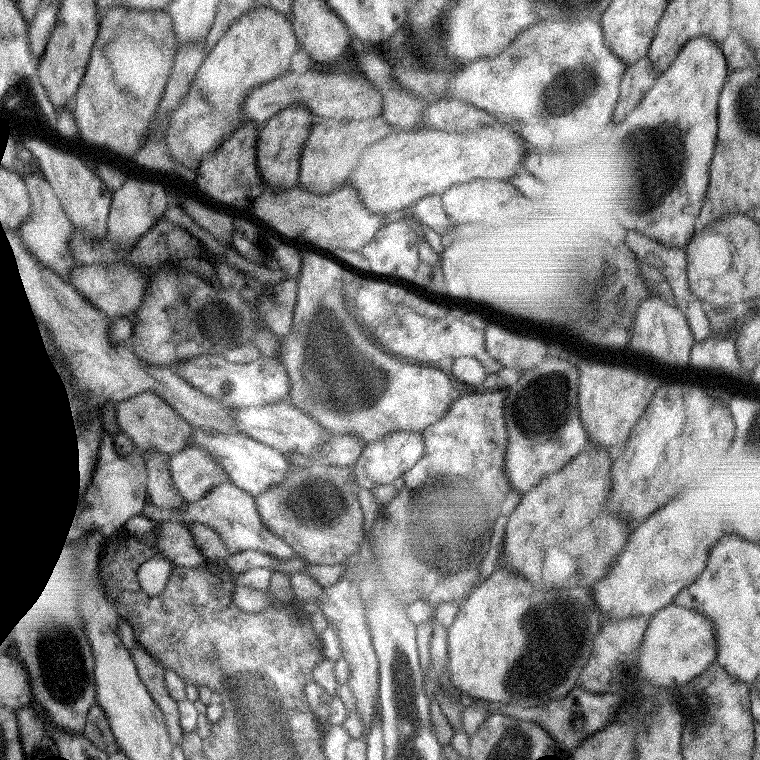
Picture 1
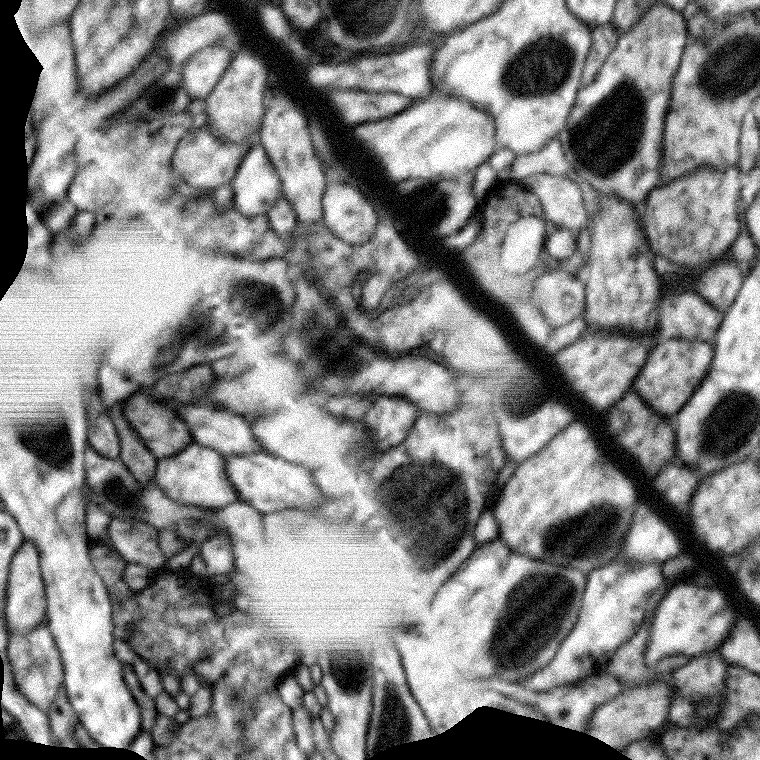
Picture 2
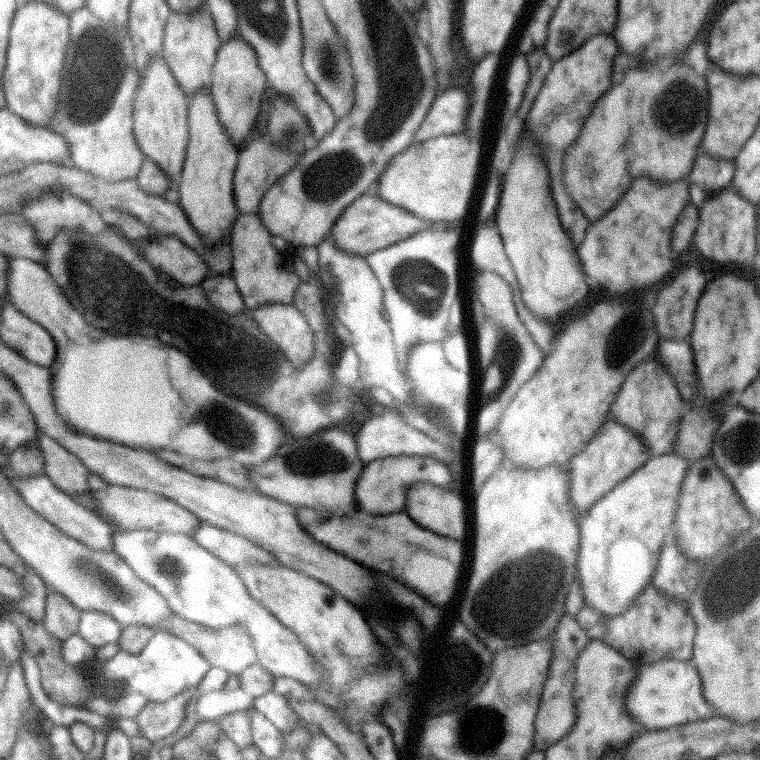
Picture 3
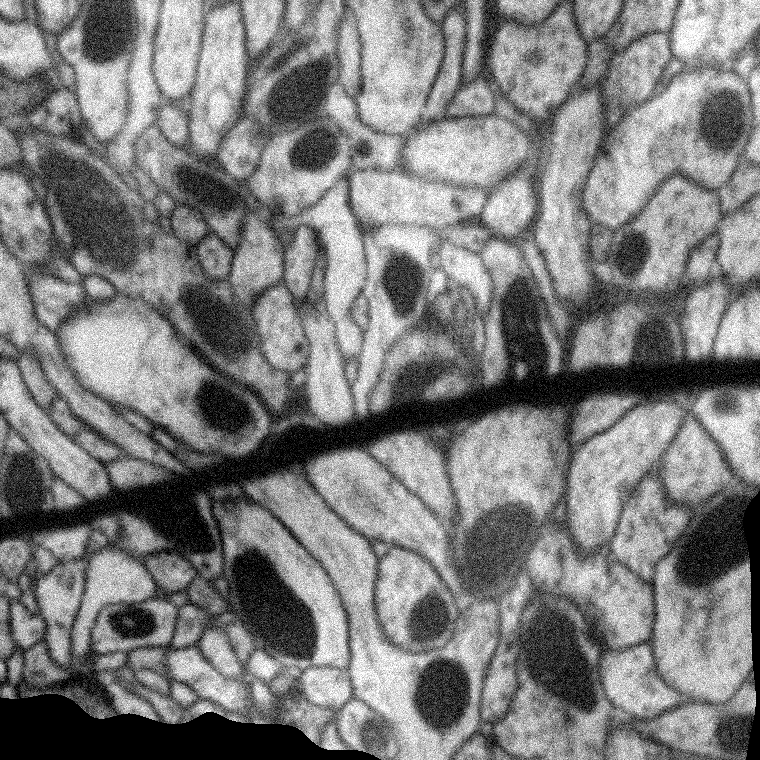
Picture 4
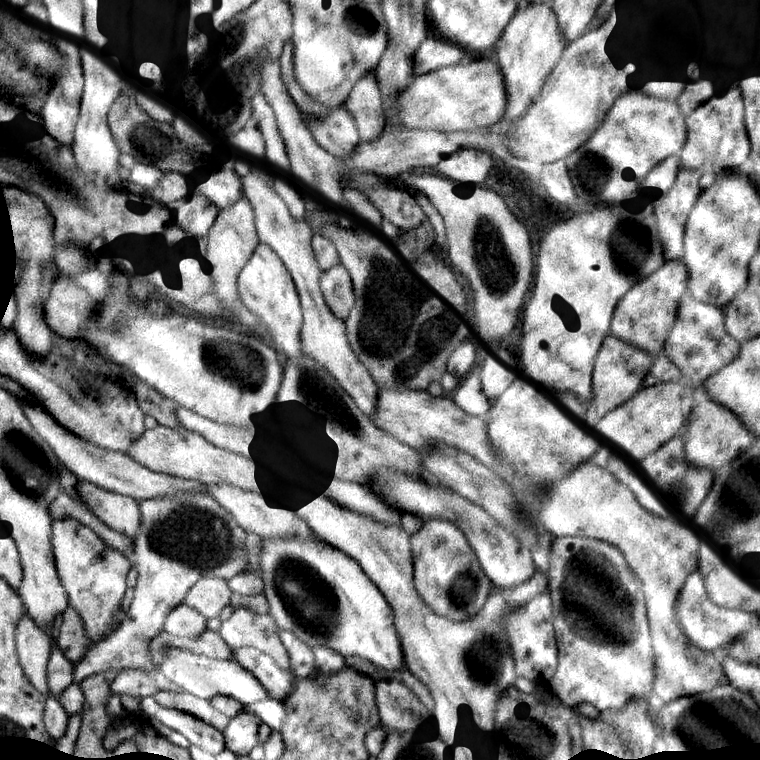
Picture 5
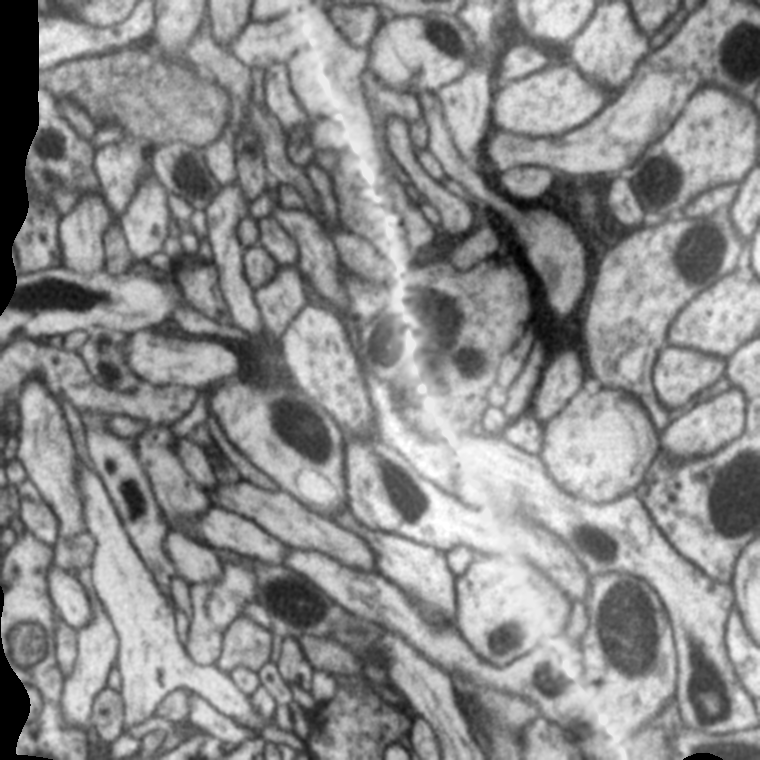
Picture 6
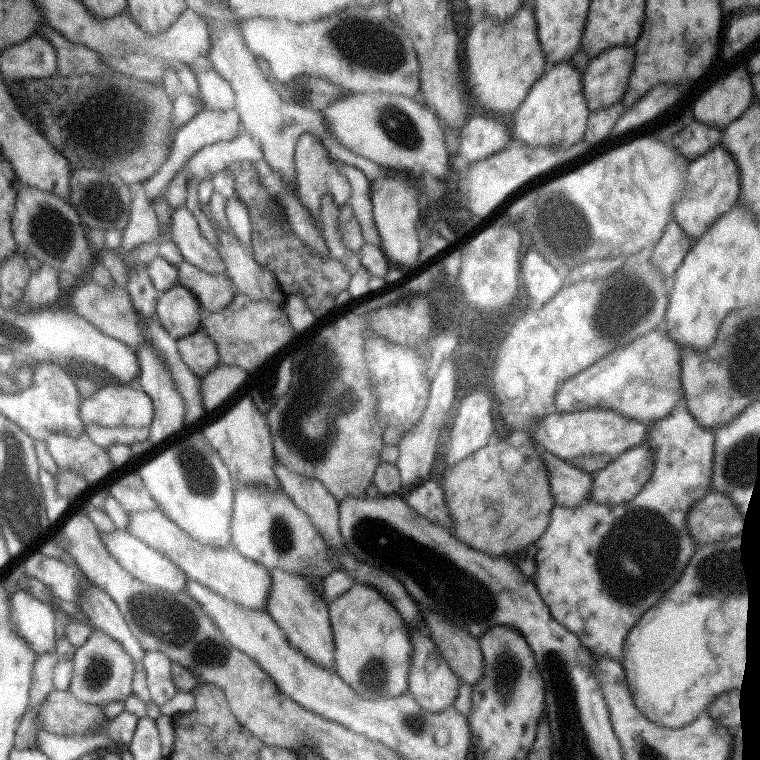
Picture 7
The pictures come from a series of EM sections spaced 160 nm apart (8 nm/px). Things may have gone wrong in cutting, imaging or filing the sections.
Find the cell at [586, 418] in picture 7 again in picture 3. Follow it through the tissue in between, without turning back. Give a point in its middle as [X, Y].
[619, 453]

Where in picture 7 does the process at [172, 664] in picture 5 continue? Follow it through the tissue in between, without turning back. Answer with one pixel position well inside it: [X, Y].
[6, 694]

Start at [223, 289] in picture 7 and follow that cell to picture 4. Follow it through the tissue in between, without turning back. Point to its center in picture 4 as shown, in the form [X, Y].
[216, 195]

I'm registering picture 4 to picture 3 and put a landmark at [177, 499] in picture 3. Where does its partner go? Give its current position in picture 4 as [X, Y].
[152, 464]

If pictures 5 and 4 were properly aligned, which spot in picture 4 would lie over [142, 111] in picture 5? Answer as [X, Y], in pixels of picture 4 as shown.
[168, 138]

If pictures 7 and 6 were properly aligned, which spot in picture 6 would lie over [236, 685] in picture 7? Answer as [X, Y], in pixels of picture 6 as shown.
[365, 660]

